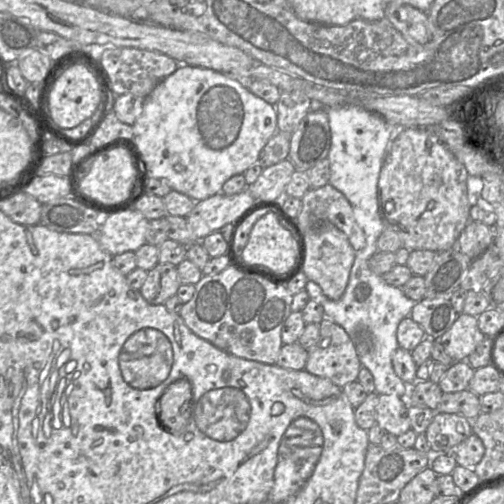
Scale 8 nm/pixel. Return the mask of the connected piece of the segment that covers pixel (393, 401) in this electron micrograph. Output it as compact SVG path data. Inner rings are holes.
M379 395L376 406L376 423L386 433L400 436L411 429L407 415L407 398L395 395Z

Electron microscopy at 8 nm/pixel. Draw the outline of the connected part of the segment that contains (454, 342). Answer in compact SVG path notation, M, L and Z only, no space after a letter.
M461 313L452 326L438 339L445 352L454 362L467 361L478 345L485 339L485 335L478 327L477 317Z

